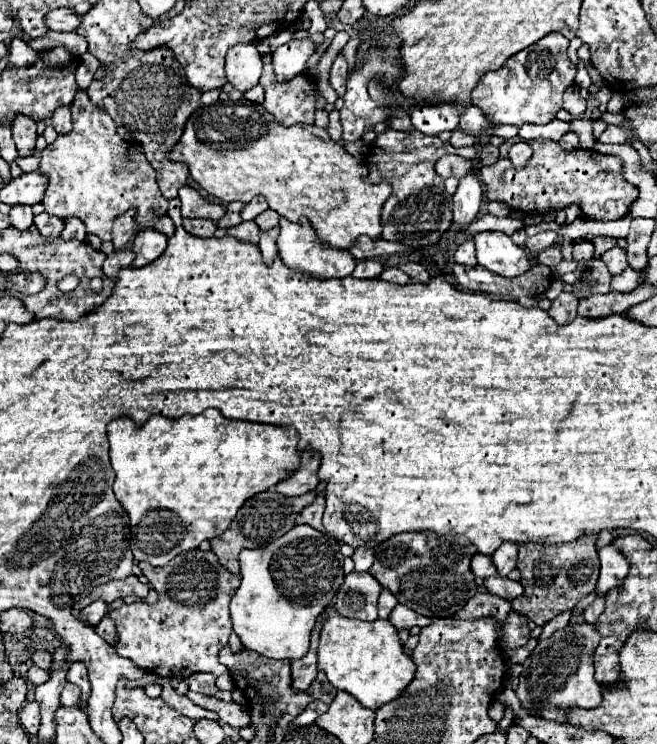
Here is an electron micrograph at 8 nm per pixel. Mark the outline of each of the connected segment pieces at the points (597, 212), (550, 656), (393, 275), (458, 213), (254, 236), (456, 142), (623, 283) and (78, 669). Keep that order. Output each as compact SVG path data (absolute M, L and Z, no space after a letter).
M510 139L502 143L498 161L480 169L480 179L490 201L502 201L512 209L524 211L526 215L558 211L576 203L586 219L614 221L622 219L630 211L630 205L638 199L638 187L624 179L622 163L584 165L584 149L566 153L554 141L530 141L530 145L534 155L522 171L516 171L508 159L508 149L512 147Z
M590 623L566 625L564 629L554 631L548 639L538 641L530 657L524 661L520 675L520 685L516 695L522 701L522 707L538 711L546 705L556 707L598 707L602 701L600 685L594 679L594 649L600 643L600 633Z
M386 269L386 271L380 275L380 279L392 281L392 283L398 283L398 285L410 283L410 277L408 277L404 271L400 271L400 269Z
M472 171L460 179L458 191L454 193L454 225L456 229L466 229L478 215L482 201L482 187L478 175Z
M244 221L232 229L228 229L228 235L244 241L244 243L254 243L258 245L258 239L260 239L260 229L256 227L254 221Z
M456 129L452 131L452 137L450 137L450 145L452 147L468 147L468 145L476 145L476 137L474 135L468 135L464 133L462 129Z
M626 269L622 275L616 275L612 279L612 293L630 293L638 287L638 273L634 269Z
M72 663L68 669L68 681L80 687L80 709L84 709L84 705L88 703L88 693L90 693L90 683L88 683L88 675L86 675L86 667L82 663Z

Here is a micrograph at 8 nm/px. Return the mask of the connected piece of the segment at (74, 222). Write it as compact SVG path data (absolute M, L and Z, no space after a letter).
M76 217L68 219L68 221L64 223L62 239L78 239L78 241L84 241L84 239L86 239L86 229L84 229L84 223L82 223L82 221L78 221Z

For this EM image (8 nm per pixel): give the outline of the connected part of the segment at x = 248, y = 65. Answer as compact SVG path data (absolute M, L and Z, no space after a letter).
M256 43L234 45L226 55L226 79L234 89L246 93L256 87L262 75L262 57L256 51Z

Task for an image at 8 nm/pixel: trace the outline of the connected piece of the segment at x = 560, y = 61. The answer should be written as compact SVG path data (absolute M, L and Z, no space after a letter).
M552 33L534 45L512 55L498 71L488 71L472 89L472 105L486 113L494 125L544 125L562 109L562 95L574 85L576 65L568 59L568 39L562 33Z

